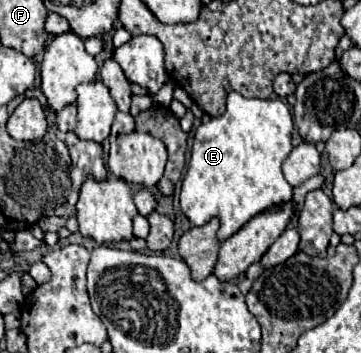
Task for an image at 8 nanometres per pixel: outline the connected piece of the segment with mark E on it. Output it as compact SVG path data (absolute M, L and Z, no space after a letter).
M231 91L227 97L227 109L221 117L209 119L195 129L189 167L181 187L181 211L193 225L205 225L209 219L219 217L221 227L217 237L223 241L239 231L253 215L291 199L291 185L285 181L281 163L291 153L293 119L291 111L281 99L247 99L241 93Z

